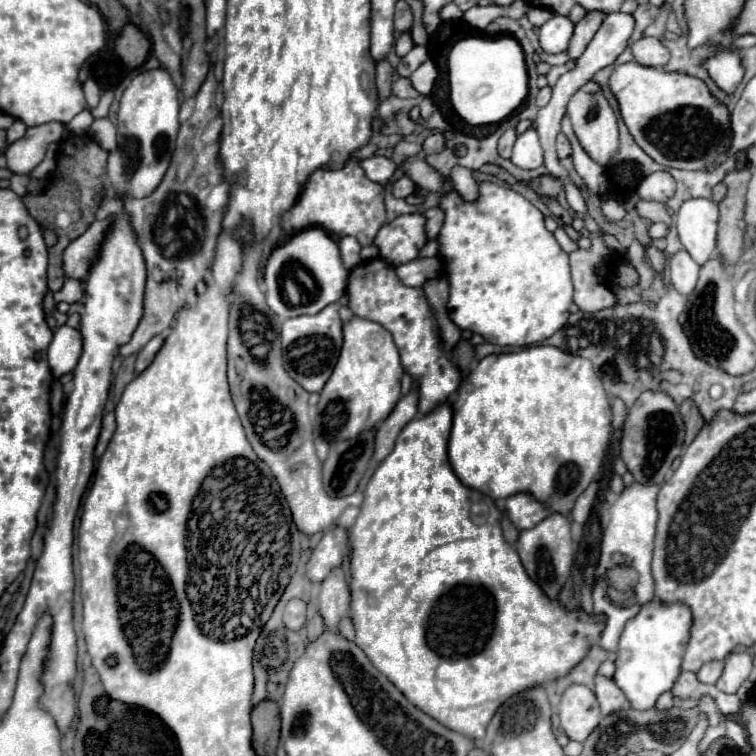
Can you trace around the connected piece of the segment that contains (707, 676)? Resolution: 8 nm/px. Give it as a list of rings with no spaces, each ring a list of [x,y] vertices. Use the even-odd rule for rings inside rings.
[[[722,661],[706,663],[706,665],[702,665],[702,669],[696,673],[696,677],[698,677],[698,681],[700,681],[700,683],[714,685],[714,683],[718,681],[718,677],[722,675],[722,667],[724,667],[724,663],[722,663]]]

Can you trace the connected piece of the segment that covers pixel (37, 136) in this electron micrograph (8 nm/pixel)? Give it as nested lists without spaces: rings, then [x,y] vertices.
[[[46,123],[46,125],[38,125],[38,127],[28,127],[26,135],[6,149],[8,169],[16,175],[32,173],[42,163],[46,147],[52,141],[60,141],[62,127],[64,125],[60,125],[60,123]]]

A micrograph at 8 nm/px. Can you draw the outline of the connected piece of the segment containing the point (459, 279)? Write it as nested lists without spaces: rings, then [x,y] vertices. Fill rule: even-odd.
[[[480,183],[478,201],[466,203],[452,191],[442,199],[440,207],[446,213],[438,241],[450,279],[448,311],[460,329],[480,333],[486,341],[502,347],[526,347],[542,343],[566,325],[574,293],[568,255],[560,249],[554,235],[546,231],[544,215],[528,199],[496,183]]]

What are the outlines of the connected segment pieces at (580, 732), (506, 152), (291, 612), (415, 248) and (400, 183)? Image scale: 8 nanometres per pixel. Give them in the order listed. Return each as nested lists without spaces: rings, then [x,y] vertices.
[[[570,685],[564,691],[558,715],[564,733],[574,741],[584,741],[602,719],[596,695],[586,685]]]
[[[508,129],[508,131],[500,137],[500,141],[498,141],[498,153],[500,153],[504,159],[510,159],[514,141],[516,141],[516,131],[514,131],[514,129]]]
[[[292,599],[284,611],[284,625],[290,631],[300,631],[306,621],[306,603],[300,599]]]
[[[422,213],[396,217],[392,223],[380,227],[374,239],[380,247],[380,257],[392,265],[416,259],[426,241],[426,217]]]
[[[404,175],[402,179],[398,179],[398,181],[394,183],[394,189],[392,189],[394,197],[408,197],[408,195],[412,195],[414,191],[416,191],[416,183],[414,183],[408,175]]]

